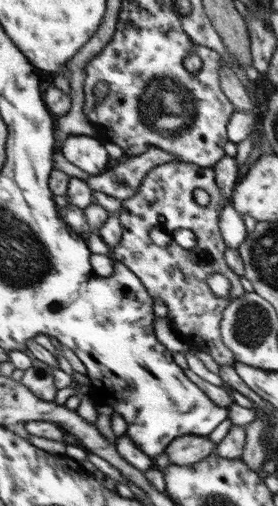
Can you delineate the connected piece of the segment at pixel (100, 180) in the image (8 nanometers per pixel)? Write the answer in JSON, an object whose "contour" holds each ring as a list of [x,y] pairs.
{"contour":[[[158,147],[141,155],[130,156],[126,162],[116,163],[114,168],[100,175],[92,175],[86,183],[93,191],[98,190],[120,201],[132,198],[146,173],[155,166],[166,162],[176,162],[176,157]]]}

